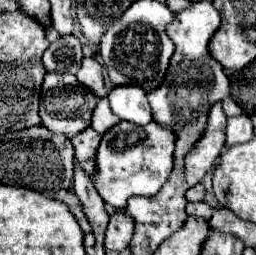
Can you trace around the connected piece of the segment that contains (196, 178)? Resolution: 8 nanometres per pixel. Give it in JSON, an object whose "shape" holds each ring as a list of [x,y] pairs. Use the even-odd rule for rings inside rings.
{"shape":[[[215,103],[209,111],[209,123],[203,137],[189,153],[189,157],[185,157],[185,169],[187,169],[185,177],[189,185],[199,183],[203,175],[215,165],[225,145],[225,123],[227,123],[227,117],[223,113],[223,107],[221,103]]]}

